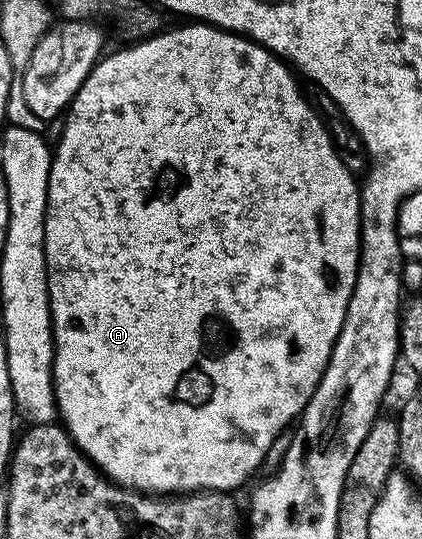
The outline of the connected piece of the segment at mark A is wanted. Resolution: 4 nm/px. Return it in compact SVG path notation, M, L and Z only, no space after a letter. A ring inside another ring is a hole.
M197 20L197 21L194 21L194 22L193 22L193 23L192 23L192 24L185 24L185 25L189 25L189 26L177 26L177 27L175 27L175 28L174 28L174 30L169 30L169 28L165 28L165 29L162 29L162 31L161 31L161 33L159 33L159 34L155 34L155 35L153 35L153 37L151 37L151 38L143 38L143 39L141 39L141 41L139 41L139 42L135 42L135 43L132 43L132 44L129 44L129 45L126 45L126 47L127 47L127 48L126 48L126 50L117 50L117 51L115 51L115 52L114 52L114 54L109 54L109 53L106 53L106 54L105 54L105 55L104 55L104 57L102 57L102 58L101 58L101 59L100 59L100 61L98 61L98 63L97 63L97 65L96 65L96 66L94 66L94 68L93 68L93 71L91 71L91 72L90 72L90 74L89 74L89 75L88 75L88 76L87 76L87 80L83 80L83 84L82 84L82 85L81 85L81 87L80 87L80 88L79 88L79 92L78 92L78 93L77 93L77 94L76 94L76 95L75 95L75 96L74 96L74 97L73 97L73 100L72 100L72 102L70 102L70 103L69 103L69 108L68 108L68 111L67 111L67 113L66 113L66 114L65 114L65 115L64 115L64 117L65 117L65 131L63 131L63 132L62 132L62 136L61 136L61 140L60 140L60 142L58 142L58 144L57 144L57 145L56 145L56 146L55 146L55 149L54 149L54 150L53 150L53 151L52 151L52 155L53 155L53 163L52 163L52 164L51 164L51 172L50 172L50 173L49 173L49 187L48 187L48 188L47 188L47 216L46 216L46 217L45 217L45 267L46 267L46 268L47 268L47 288L48 288L48 289L49 289L49 311L50 311L50 312L51 312L51 316L52 316L52 317L53 317L53 395L55 395L55 396L56 396L56 397L57 397L57 412L58 412L58 415L59 415L59 418L60 418L60 421L61 421L61 422L62 422L62 423L63 423L63 425L64 425L64 427L65 427L65 429L66 429L66 430L68 430L68 431L69 431L69 434L70 434L70 436L72 436L72 437L73 437L73 442L74 442L74 443L75 443L75 445L76 445L76 446L77 446L77 449L78 449L78 450L80 450L80 451L81 451L81 453L82 453L82 454L84 454L84 455L85 455L85 457L86 457L86 458L88 458L88 459L89 459L89 461L90 461L90 462L92 462L92 463L93 463L93 465L94 465L94 466L96 466L96 467L97 467L97 469L98 469L98 470L100 470L100 471L101 471L101 473L102 473L102 474L104 474L104 475L105 475L105 477L106 477L106 478L108 478L108 479L109 479L109 481L111 481L111 482L116 482L116 483L117 483L117 485L118 485L118 486L123 486L123 487L125 487L125 489L126 489L126 490L135 490L135 491L138 491L138 492L140 492L140 493L143 493L143 494L156 494L156 495L158 495L158 496L180 496L180 495L182 495L182 494L184 494L184 493L186 493L186 492L196 492L196 491L199 491L199 490L223 490L223 491L226 491L226 492L233 492L233 491L236 491L236 489L235 489L235 488L236 488L236 486L241 486L241 485L243 485L243 484L244 484L244 482L245 482L245 481L247 481L247 480L248 480L248 478L249 478L249 477L251 477L251 476L252 476L252 474L253 474L253 473L255 473L255 472L256 472L256 470L257 470L257 469L258 469L258 471L260 471L260 470L261 470L261 469L262 469L262 466L263 466L263 463L264 463L264 461L265 461L265 457L266 457L266 456L267 456L267 450L268 450L268 449L269 449L269 448L271 448L271 444L272 444L272 441L273 441L273 440L275 440L275 438L276 438L276 437L277 437L277 436L279 436L279 434L280 434L280 433L281 433L281 432L283 432L283 431L284 431L284 430L288 430L288 429L290 429L290 427L292 427L292 426L293 426L293 425L294 425L294 423L296 423L296 422L297 422L297 421L298 421L298 419L300 419L300 417L301 417L301 415L302 415L302 414L304 414L304 412L305 412L305 409L306 409L306 408L307 408L307 404L308 404L308 403L309 403L309 401L310 401L310 400L311 400L311 396L312 396L312 395L313 395L313 393L314 393L314 392L315 392L315 388L316 388L316 387L317 387L317 385L318 385L318 384L319 384L319 380L320 380L320 379L321 379L321 377L322 377L322 376L323 376L323 372L324 372L324 371L325 371L325 369L326 369L326 368L327 368L327 364L328 364L328 363L329 363L329 357L330 357L330 356L331 356L331 352L332 352L332 351L333 351L333 349L334 349L334 348L335 348L335 340L336 340L336 339L337 339L337 337L338 337L338 336L339 336L339 332L340 332L340 331L341 331L341 329L342 329L342 328L343 328L343 320L344 320L344 319L345 319L345 317L346 317L346 316L347 316L347 304L348 304L348 303L349 303L349 301L350 301L350 300L351 300L351 296L352 296L352 295L353 295L353 289L354 289L354 288L355 288L355 280L356 280L356 279L357 279L357 266L358 266L358 265L359 265L359 264L360 264L360 262L361 262L361 192L360 192L360 189L359 189L359 182L358 182L358 179L357 179L357 178L356 178L356 177L355 177L355 175L353 175L353 173L351 173L351 172L350 172L350 170L348 170L348 168L347 168L347 167L346 167L346 166L345 166L345 165L344 165L344 164L343 164L343 160L339 160L339 156L338 156L338 155L337 155L337 149L336 149L336 148L335 148L335 147L333 147L333 141L332 141L332 140L331 140L331 136L330 136L330 135L329 135L329 133L328 133L328 132L327 132L327 128L326 128L326 127L325 127L325 123L324 123L324 122L322 122L322 121L321 121L321 116L320 116L320 113L318 113L318 111L317 111L317 110L316 110L316 109L315 109L315 107L314 107L314 105L313 105L313 103L312 103L312 102L310 102L310 101L309 101L309 99L308 99L308 97L306 97L306 95L305 95L305 94L304 94L304 93L303 93L303 90L302 90L302 94L301 94L301 86L300 86L300 84L299 84L299 83L297 83L297 78L298 78L298 75L297 75L297 74L296 74L296 73L294 73L294 71L293 71L293 70L292 70L292 69L290 69L290 67L289 67L289 66L288 66L288 65L286 65L286 63L285 63L285 62L284 62L284 61L282 61L282 59L280 59L280 58L278 58L278 57L277 57L277 55L276 55L276 54L273 54L273 53L271 53L271 52L270 52L270 50L269 50L269 49L268 49L268 48L266 48L266 47L265 47L265 46L260 46L260 45L259 45L259 44L258 44L258 43L257 43L257 42L255 42L255 41L253 41L253 39L252 39L252 38L250 38L250 37L248 37L248 36L242 36L242 35L239 35L239 34L234 34L234 33L233 33L233 31L231 31L231 30L223 30L223 29L221 29L221 27L220 27L220 26L211 26L211 25L208 25L208 24L206 24L206 23L204 23L204 22L202 22L202 21L200 21L200 20Z

